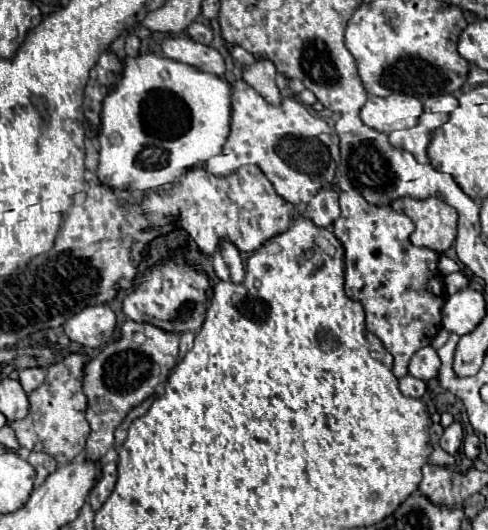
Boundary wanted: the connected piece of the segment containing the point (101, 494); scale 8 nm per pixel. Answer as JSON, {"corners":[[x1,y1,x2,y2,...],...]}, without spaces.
{"corners":[[115,462,105,464,103,466,103,476,99,478,99,482,95,484,95,488,89,494,89,504,91,504,93,510,99,510,103,506,103,502,113,492,115,482,117,482,117,466,115,466]]}

